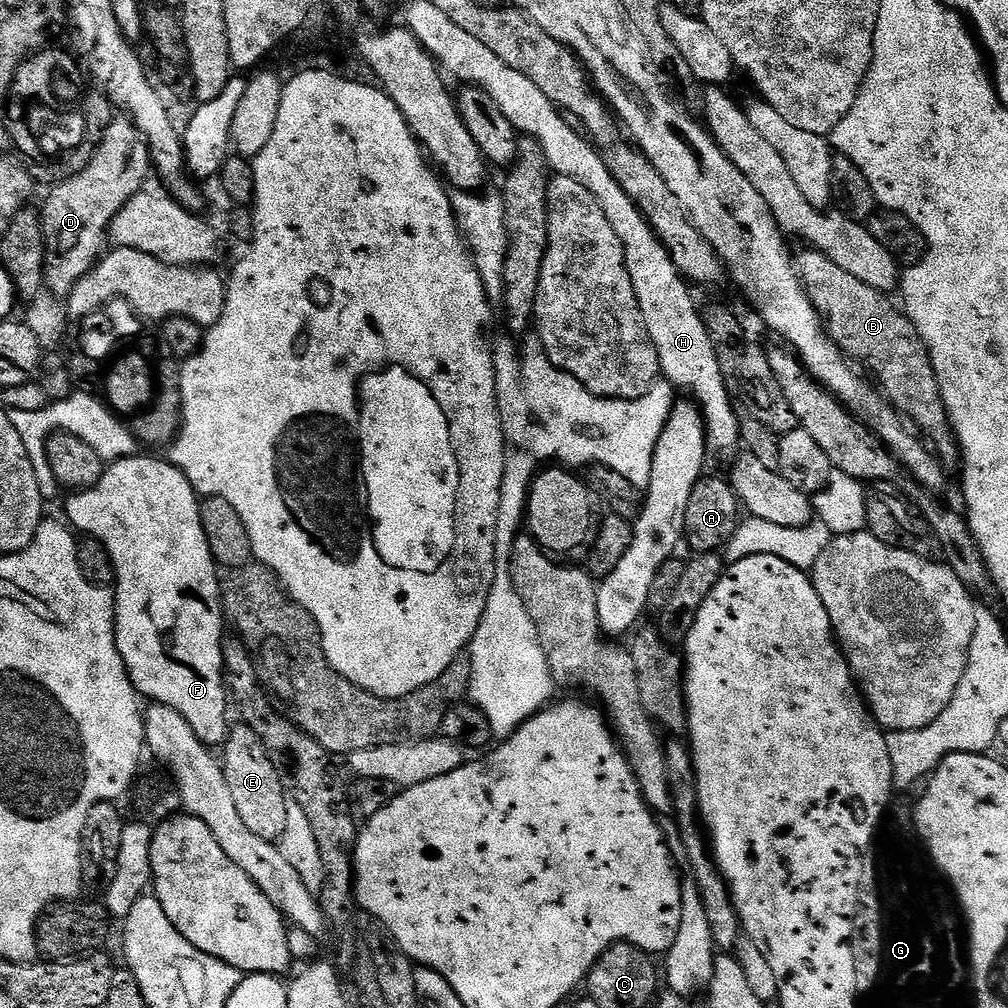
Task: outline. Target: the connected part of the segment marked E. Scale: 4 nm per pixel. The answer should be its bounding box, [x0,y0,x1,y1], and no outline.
[222,726,290,842]

